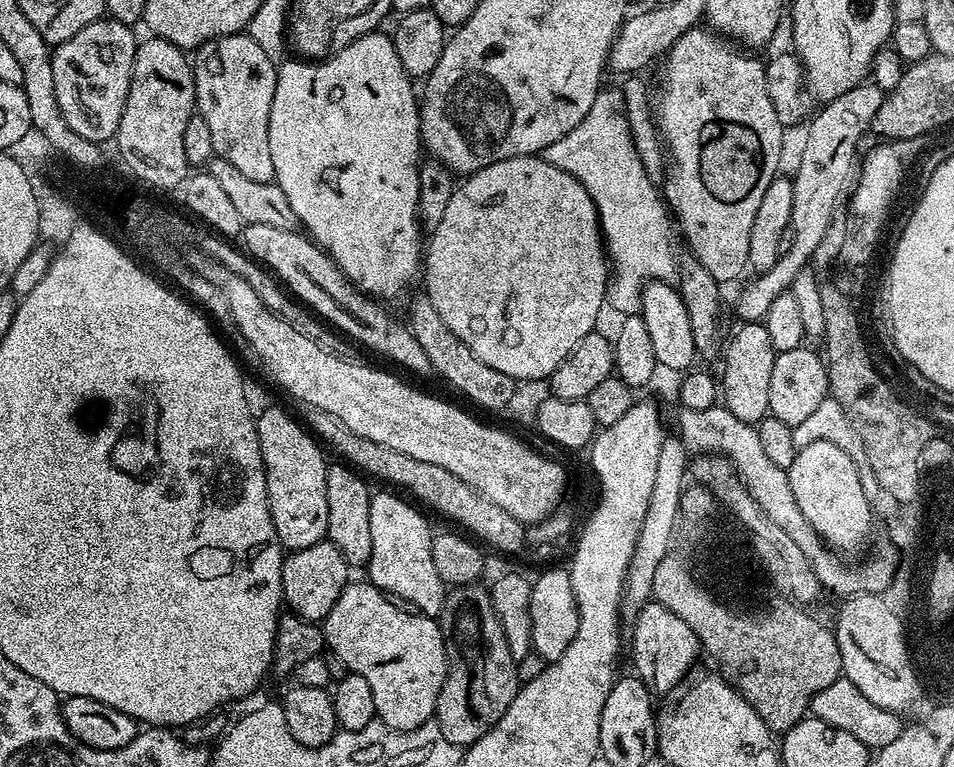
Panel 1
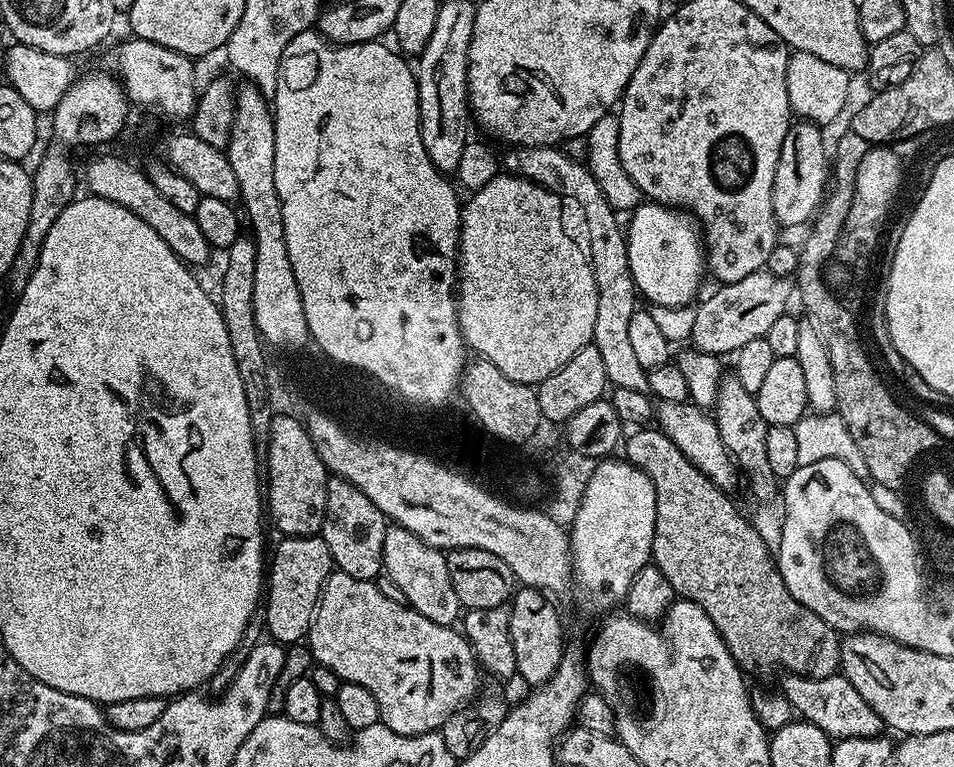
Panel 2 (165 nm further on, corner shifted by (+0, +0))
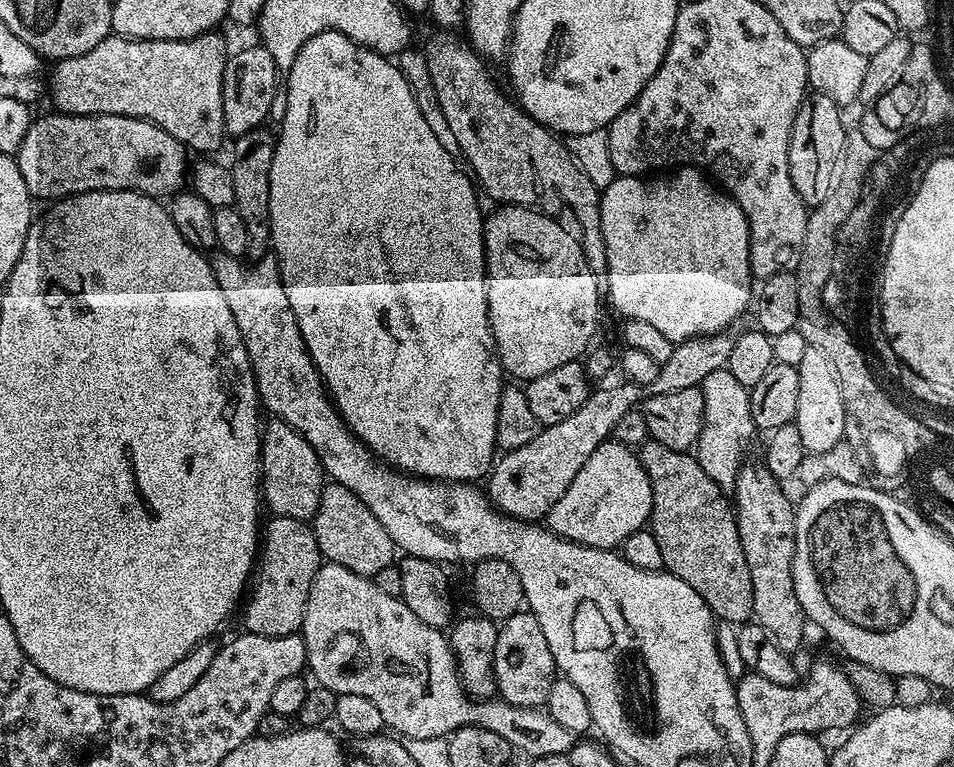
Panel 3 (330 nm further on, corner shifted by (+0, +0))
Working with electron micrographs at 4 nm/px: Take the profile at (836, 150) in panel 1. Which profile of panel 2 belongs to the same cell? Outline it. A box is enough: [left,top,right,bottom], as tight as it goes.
[690,270,794,357]

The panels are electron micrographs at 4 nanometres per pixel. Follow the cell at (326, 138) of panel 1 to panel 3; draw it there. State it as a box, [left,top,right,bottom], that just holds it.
[269,32,506,481]

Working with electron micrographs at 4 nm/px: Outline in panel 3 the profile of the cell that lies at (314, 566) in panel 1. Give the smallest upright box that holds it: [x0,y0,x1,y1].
[243,515,322,636]

